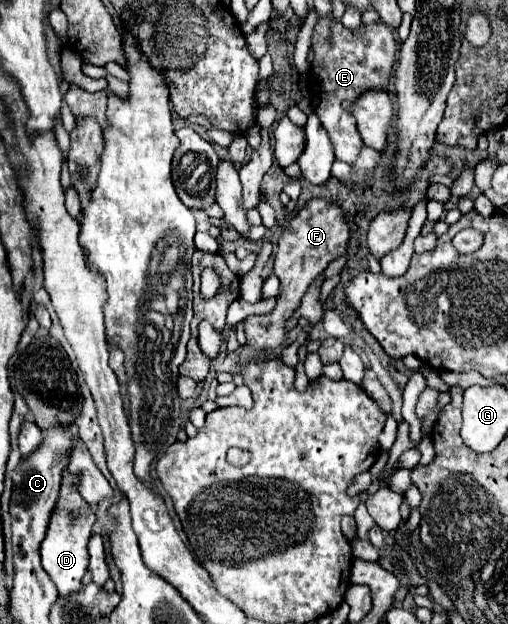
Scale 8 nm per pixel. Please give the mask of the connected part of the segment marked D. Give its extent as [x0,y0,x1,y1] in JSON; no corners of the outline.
[41,472,95,598]

